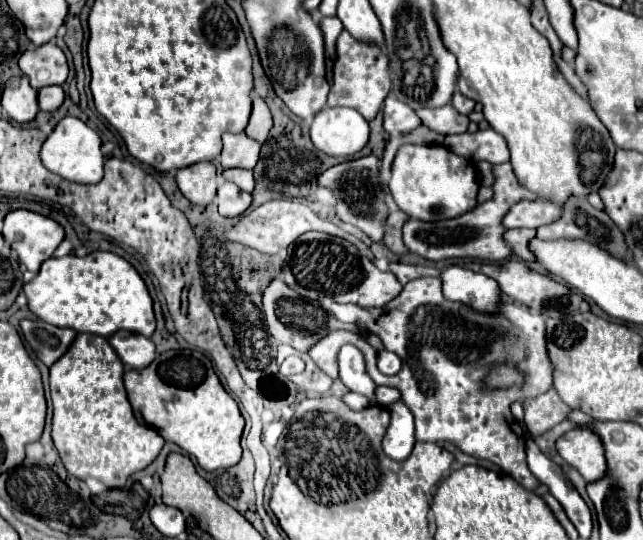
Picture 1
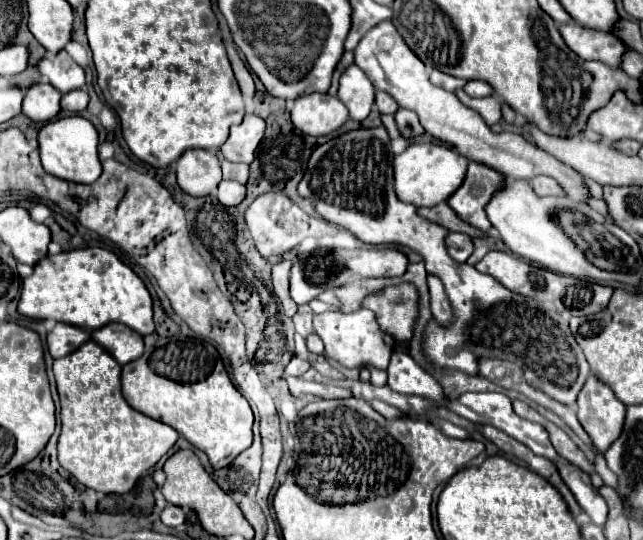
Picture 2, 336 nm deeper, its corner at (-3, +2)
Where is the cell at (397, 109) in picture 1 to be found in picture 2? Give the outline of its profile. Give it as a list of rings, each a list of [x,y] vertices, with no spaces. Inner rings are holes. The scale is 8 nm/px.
[[[377,91],[375,93],[375,105],[377,105],[379,113],[389,113],[389,115],[393,115],[399,109],[397,101],[389,93],[385,93],[385,91]]]

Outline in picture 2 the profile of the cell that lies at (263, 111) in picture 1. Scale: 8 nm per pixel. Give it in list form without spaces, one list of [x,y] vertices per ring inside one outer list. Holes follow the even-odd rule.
[[[227,45],[227,47],[229,47],[229,51],[227,51],[227,53],[229,53],[229,61],[231,61],[233,71],[235,71],[235,77],[237,77],[237,81],[239,81],[241,93],[243,93],[245,101],[251,103],[251,99],[253,99],[253,95],[255,95],[253,77],[251,77],[251,73],[249,73],[247,65],[241,61],[241,57],[239,57],[239,53],[237,53],[237,49],[235,49],[235,45]]]

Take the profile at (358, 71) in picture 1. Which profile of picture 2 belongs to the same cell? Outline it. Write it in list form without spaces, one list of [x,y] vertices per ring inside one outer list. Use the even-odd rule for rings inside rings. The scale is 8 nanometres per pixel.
[[[351,65],[343,75],[341,75],[341,85],[339,85],[339,95],[337,95],[343,105],[349,109],[349,117],[363,121],[373,103],[375,103],[375,89],[367,75],[363,75],[357,65]]]

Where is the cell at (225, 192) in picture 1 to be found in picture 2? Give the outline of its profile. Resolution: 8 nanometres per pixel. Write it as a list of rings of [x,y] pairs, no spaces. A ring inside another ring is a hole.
[[[221,181],[217,197],[223,205],[239,205],[245,197],[245,185],[237,181]]]

